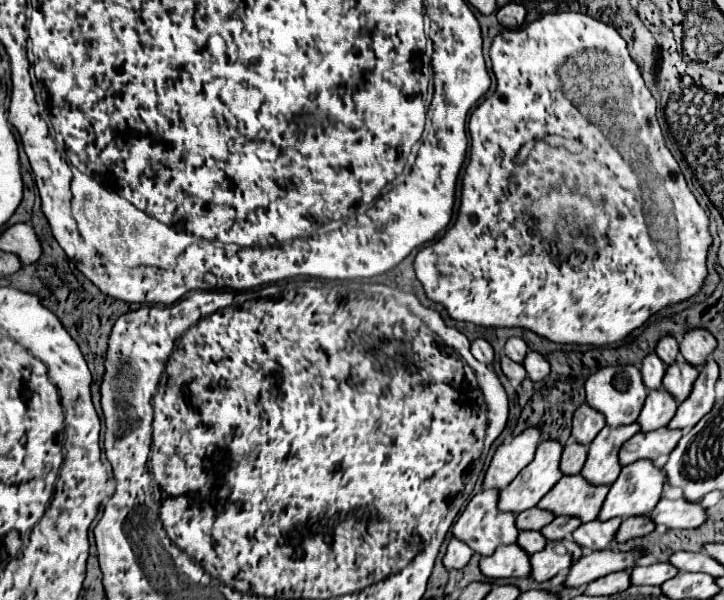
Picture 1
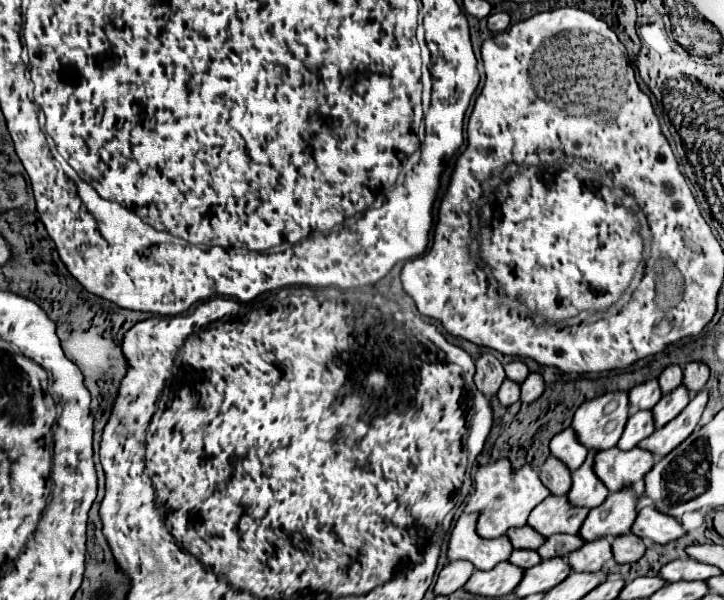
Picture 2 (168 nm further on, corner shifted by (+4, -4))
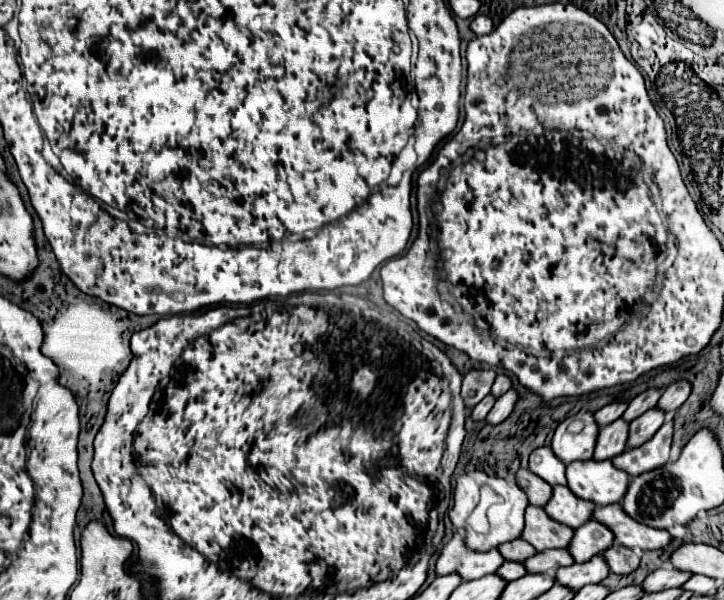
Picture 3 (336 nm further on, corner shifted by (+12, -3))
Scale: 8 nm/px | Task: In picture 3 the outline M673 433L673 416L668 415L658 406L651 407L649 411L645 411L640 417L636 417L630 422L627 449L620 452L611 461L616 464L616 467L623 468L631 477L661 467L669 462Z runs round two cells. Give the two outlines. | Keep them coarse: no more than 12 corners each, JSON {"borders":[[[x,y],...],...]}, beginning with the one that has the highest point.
{"borders":[[[651,407],[630,422],[627,448],[643,445],[667,420]],[[668,415],[643,445],[611,461],[631,477],[669,462],[674,419]]]}

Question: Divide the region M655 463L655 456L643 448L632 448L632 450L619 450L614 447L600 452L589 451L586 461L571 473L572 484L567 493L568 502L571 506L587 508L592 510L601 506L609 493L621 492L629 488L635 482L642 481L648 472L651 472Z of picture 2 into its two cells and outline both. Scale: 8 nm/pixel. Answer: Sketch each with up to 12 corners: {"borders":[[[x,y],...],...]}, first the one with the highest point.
{"borders":[[[643,448],[597,452],[593,470],[609,493],[642,481],[655,456]],[[597,451],[571,473],[571,506],[592,510],[609,492],[593,470]]]}

